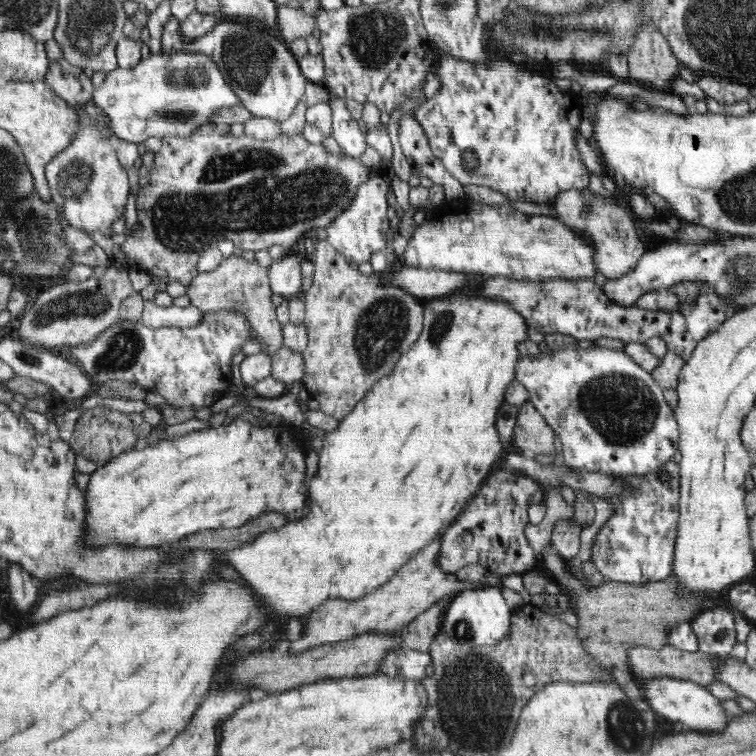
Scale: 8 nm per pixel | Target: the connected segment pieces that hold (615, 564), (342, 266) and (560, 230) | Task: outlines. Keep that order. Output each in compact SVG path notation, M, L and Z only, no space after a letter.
M672 458L660 466L660 469L670 474L669 481L662 483L658 479L658 469L640 476L614 476L621 482L629 484L634 494L607 498L614 509L614 514L594 536L591 562L609 581L627 582L638 586L638 584L660 582L672 575L674 545L680 516L680 467Z
M319 240L312 262L315 275L303 298L306 307L303 324L308 329L308 344L306 350L301 352L304 376L300 382L306 398L318 400L320 411L340 421L376 382L394 370L402 354L408 352L418 340L423 330L424 307L422 301L401 288L381 286L381 279L376 274L365 276L350 267L350 261L327 240Z
M465 198L447 200L429 212L423 224L416 228L407 242L403 254L398 257L404 267L440 269L455 273L472 272L485 277L509 277L515 281L594 280L597 273L593 263L593 242L591 236L583 234L583 230L574 232L554 217L526 215L505 205L474 204Z

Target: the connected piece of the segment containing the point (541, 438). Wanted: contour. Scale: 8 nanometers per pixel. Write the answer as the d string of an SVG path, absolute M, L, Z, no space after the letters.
M530 400L518 406L513 437L516 446L528 455L554 455L554 440L556 440L554 429L548 425Z

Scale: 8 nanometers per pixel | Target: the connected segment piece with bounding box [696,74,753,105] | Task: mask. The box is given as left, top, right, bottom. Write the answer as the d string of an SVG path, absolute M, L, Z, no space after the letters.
M702 74L702 77L696 84L706 93L707 99L713 98L721 105L747 101L753 94L752 88L748 86L732 83L711 75Z

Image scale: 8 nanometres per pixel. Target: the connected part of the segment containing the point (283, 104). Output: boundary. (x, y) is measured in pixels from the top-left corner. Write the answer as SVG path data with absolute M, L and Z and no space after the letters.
M174 16L162 28L162 53L202 53L214 61L224 81L234 89L240 104L255 117L266 117L280 122L288 120L298 102L304 100L308 80L303 76L294 54L287 48L276 30L246 20L218 20L208 34L185 42L181 36L181 22Z

